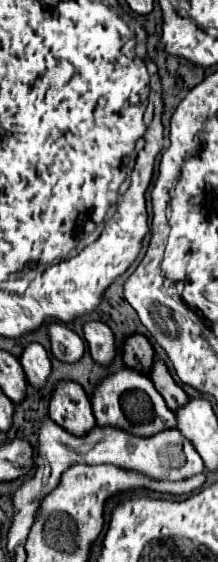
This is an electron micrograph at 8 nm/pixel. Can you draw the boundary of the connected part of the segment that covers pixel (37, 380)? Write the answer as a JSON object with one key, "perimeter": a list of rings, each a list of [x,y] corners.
{"perimeter":[[[32,342],[24,348],[24,352],[20,356],[20,364],[26,372],[28,382],[32,382],[34,386],[42,386],[50,374],[50,368],[52,368],[46,350],[38,342]]]}

